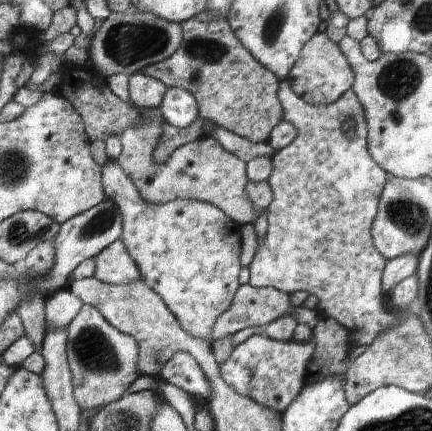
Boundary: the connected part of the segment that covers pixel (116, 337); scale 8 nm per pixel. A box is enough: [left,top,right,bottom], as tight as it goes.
[67,304,137,410]

